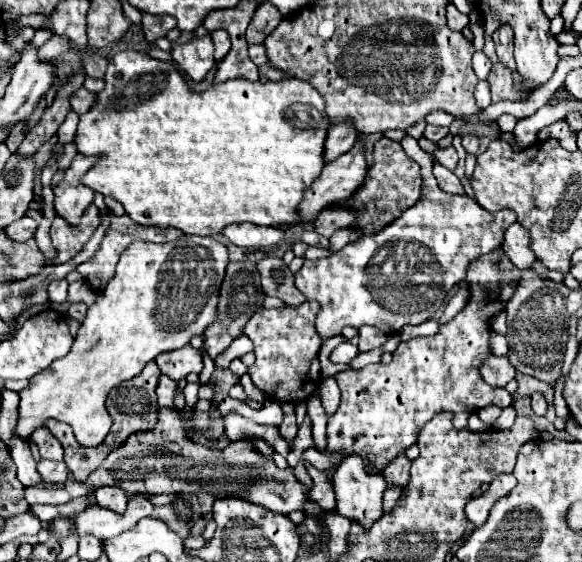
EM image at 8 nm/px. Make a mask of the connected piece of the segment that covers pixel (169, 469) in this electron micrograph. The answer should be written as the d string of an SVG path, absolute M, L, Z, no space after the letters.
M159 408L155 430L135 432L131 434L117 450L113 450L105 462L89 476L85 482L67 480L65 484L49 484L41 482L25 488L25 500L35 504L65 504L73 498L85 496L91 488L99 486L117 486L129 494L133 492L149 492L149 494L165 494L165 492L187 492L197 494L199 490L211 492L217 498L245 498L253 504L269 508L277 514L291 514L301 510L303 514L313 516L315 520L323 520L323 510L317 502L309 500L309 488L301 484L293 468L287 466L279 470L273 458L261 454L249 442L239 440L231 442L225 448L211 448L197 442L191 442L183 432L183 420L179 410L175 408Z

